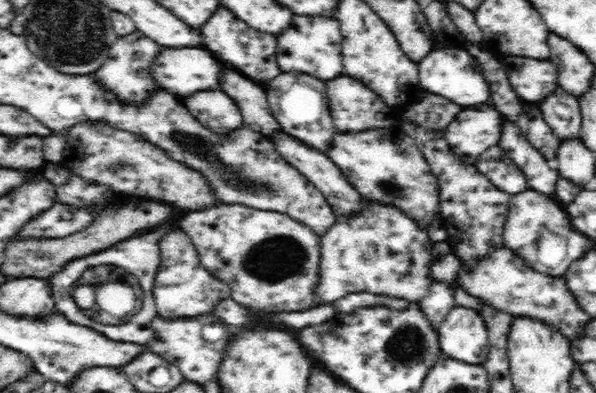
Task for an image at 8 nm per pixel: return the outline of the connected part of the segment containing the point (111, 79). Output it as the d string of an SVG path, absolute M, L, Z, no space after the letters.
M134 31L132 34L120 36L110 46L108 57L104 63L94 72L92 76L101 82L105 89L115 93L120 101L130 105L140 105L145 98L151 98L159 88L155 79L151 77L152 59L155 59L162 46L153 39L146 37L140 31Z

